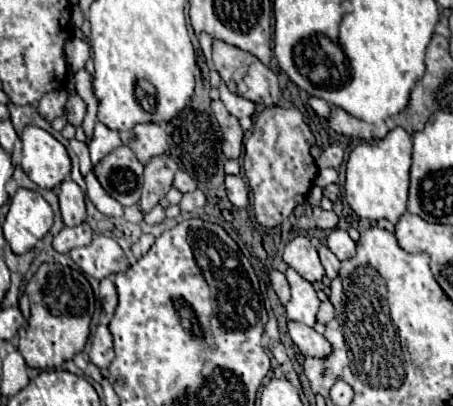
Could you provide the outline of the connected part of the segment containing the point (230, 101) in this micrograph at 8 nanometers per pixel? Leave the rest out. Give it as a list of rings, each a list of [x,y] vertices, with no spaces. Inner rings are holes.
[[[220,84],[218,90],[220,90],[220,100],[228,108],[228,112],[234,114],[236,118],[244,118],[244,116],[252,116],[254,114],[254,110],[256,110],[254,102],[250,102],[250,100],[242,98],[242,96],[238,96],[234,92],[230,92],[226,84]]]

